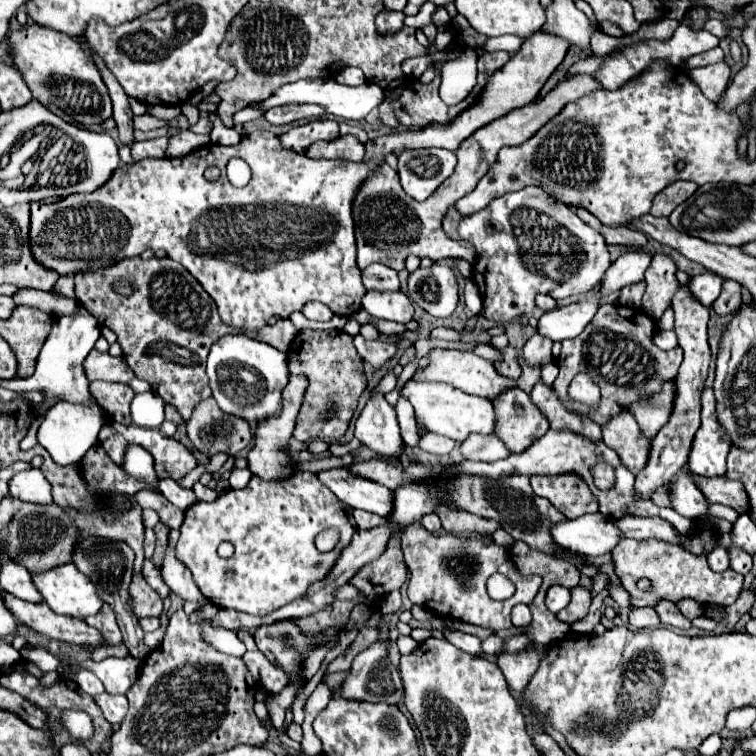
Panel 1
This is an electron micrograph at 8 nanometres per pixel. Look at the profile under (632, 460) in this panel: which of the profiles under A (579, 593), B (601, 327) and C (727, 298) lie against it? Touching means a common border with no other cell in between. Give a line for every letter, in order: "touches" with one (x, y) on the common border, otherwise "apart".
A: apart
B: touches (614, 417)
C: apart

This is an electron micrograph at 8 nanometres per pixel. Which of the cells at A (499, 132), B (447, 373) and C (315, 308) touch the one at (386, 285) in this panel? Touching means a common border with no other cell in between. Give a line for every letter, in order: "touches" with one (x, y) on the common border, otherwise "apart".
A: touches (381, 263)
B: apart
C: apart

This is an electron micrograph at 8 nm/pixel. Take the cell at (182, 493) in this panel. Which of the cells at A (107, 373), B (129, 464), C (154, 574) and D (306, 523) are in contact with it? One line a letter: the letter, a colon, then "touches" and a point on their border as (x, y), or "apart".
A: apart
B: touches (159, 487)
C: apart
D: touches (191, 505)

